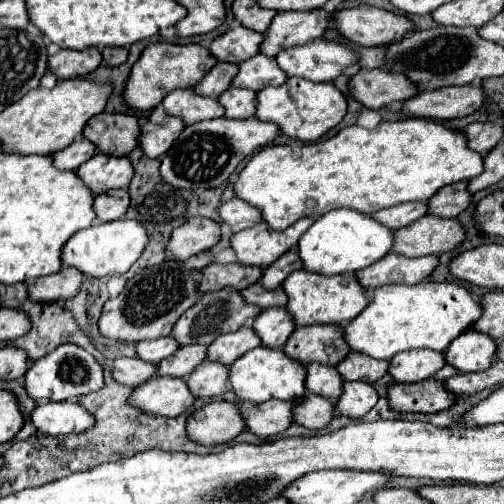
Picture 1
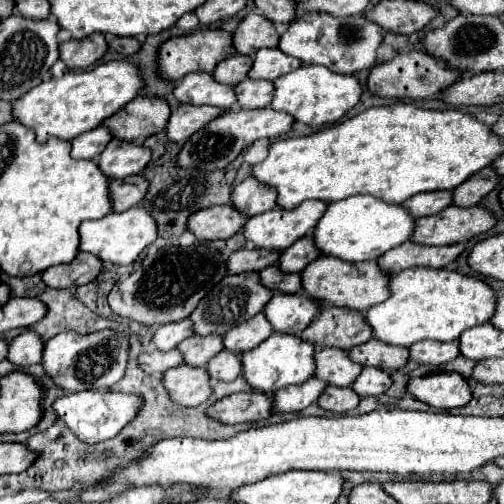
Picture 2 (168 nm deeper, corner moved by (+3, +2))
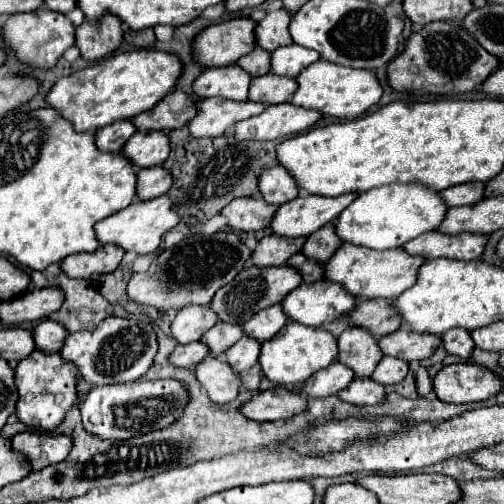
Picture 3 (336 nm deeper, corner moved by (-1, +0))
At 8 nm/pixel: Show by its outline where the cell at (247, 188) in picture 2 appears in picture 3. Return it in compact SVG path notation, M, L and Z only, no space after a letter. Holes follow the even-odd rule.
M274 166L262 172L260 176L260 196L268 204L286 204L298 196L296 184L292 184L292 176L284 172L284 168Z

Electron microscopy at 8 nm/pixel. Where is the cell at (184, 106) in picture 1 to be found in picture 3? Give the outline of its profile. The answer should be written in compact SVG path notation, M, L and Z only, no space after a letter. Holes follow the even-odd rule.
M236 64L226 66L226 68L208 68L204 70L192 84L194 96L196 98L228 98L234 102L242 102L248 98L248 86L250 86L250 76L244 74L242 68Z

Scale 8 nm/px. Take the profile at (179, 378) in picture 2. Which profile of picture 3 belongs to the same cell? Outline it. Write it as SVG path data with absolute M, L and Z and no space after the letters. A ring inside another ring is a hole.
M206 356L200 364L196 364L194 376L214 404L226 404L240 392L240 378L218 358Z

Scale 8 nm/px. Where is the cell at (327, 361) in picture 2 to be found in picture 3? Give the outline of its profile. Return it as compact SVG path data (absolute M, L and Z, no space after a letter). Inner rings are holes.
M346 328L338 338L338 362L348 366L356 378L368 378L376 364L380 362L382 352L372 334L364 328Z

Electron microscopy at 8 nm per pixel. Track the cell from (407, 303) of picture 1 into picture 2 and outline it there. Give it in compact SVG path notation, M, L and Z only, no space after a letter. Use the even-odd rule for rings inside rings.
M422 266L408 268L408 270L392 276L390 290L392 290L392 294L386 302L368 308L366 320L374 330L374 338L378 338L386 344L394 344L394 346L412 346L414 342L420 342L420 340L440 340L440 342L458 340L458 336L464 330L476 326L476 324L488 322L496 310L494 290L486 282L482 282L480 278L474 278L474 276L458 274L456 270L448 270L448 268L422 268Z

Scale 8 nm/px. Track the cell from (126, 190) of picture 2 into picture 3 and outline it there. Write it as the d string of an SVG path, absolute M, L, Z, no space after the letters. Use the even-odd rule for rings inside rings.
M162 166L138 170L136 198L138 200L152 200L152 198L164 196L170 186L172 186L172 176Z

